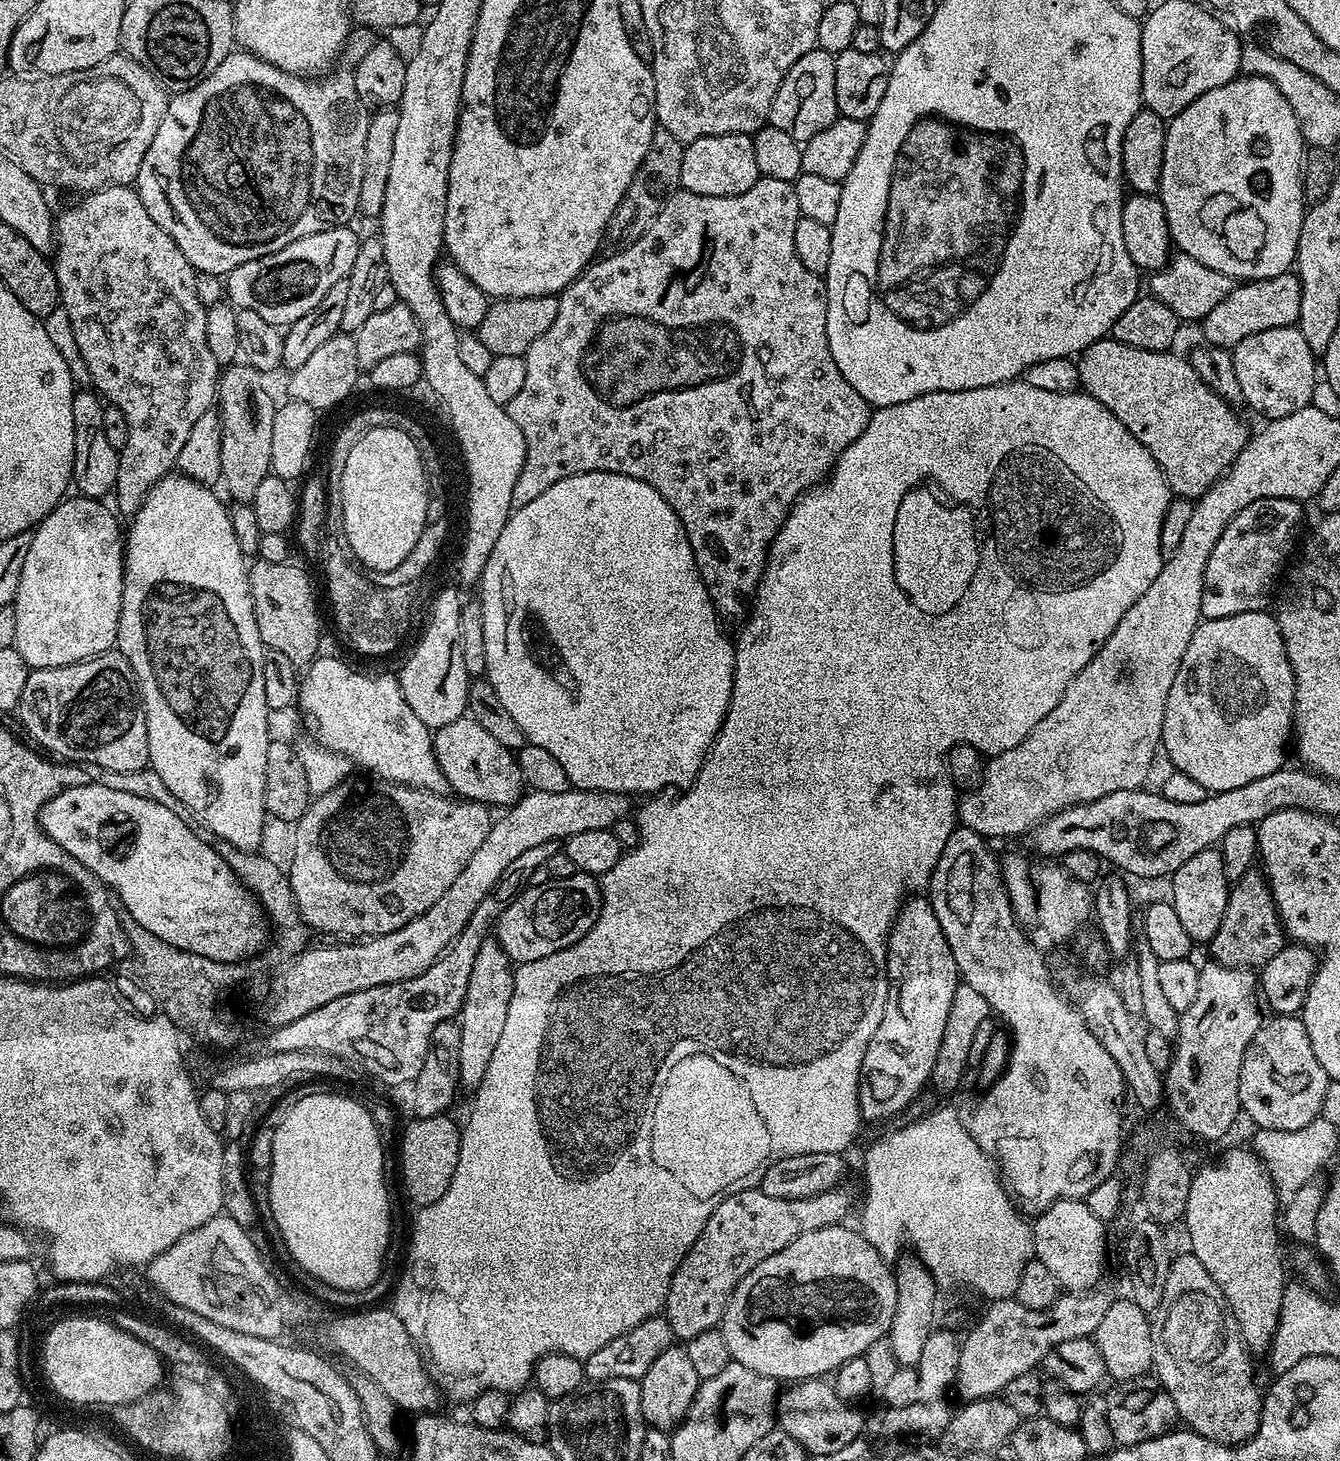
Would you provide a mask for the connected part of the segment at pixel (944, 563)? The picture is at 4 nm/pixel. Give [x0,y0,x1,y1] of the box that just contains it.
[394,378,1170,1402]

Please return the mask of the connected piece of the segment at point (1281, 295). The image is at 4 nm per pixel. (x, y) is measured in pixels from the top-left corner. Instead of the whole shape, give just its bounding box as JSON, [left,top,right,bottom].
[1202,270,1301,350]

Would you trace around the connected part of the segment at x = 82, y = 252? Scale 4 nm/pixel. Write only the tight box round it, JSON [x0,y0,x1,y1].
[54,184,218,518]

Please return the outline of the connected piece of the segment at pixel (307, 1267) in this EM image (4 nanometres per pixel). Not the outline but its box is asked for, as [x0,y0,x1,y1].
[267,1092,393,1291]

